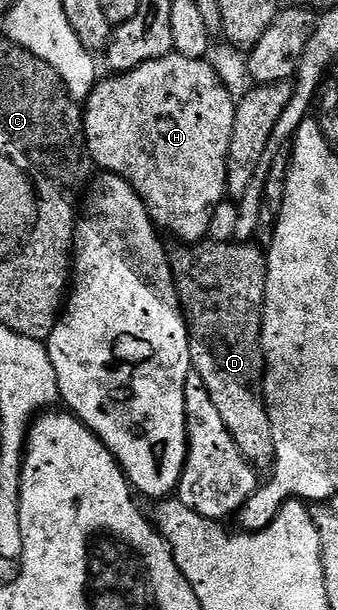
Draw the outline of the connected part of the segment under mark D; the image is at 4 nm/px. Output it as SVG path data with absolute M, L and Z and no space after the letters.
M205 241L200 244L201 279L197 279L197 250L193 245L177 245L167 255L169 268L173 271L173 286L177 300L181 302L184 326L189 329L189 358L192 370L203 377L203 385L215 401L215 409L223 416L223 425L235 437L235 445L254 468L272 468L277 450L275 449L275 429L271 425L269 407L265 403L265 348L261 345L261 324L265 309L265 290L269 260L266 252L253 247L252 242L215 243Z

